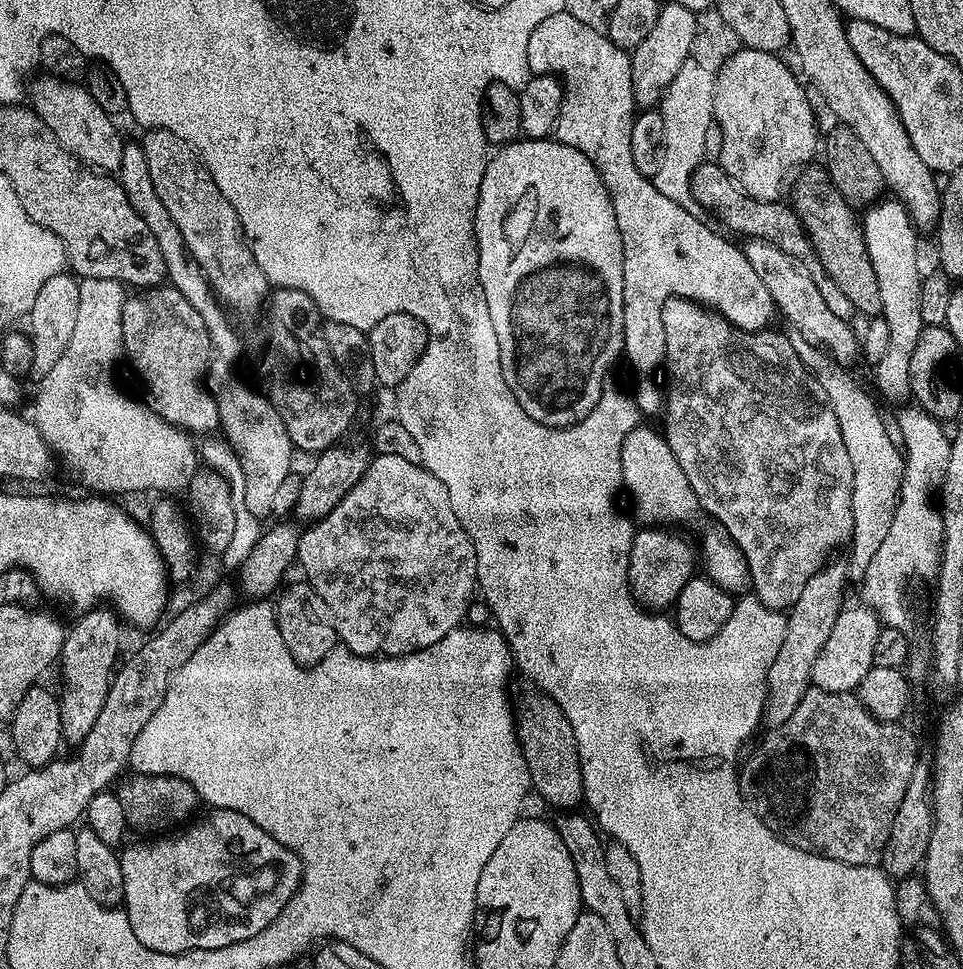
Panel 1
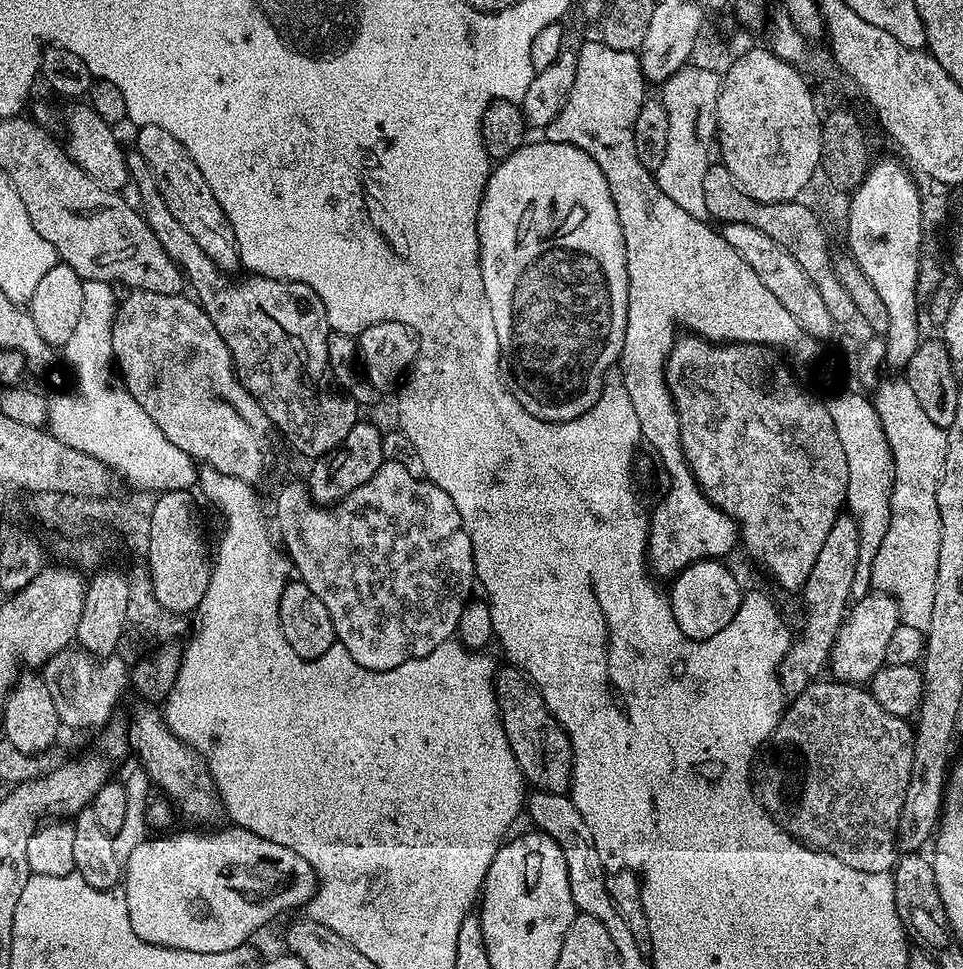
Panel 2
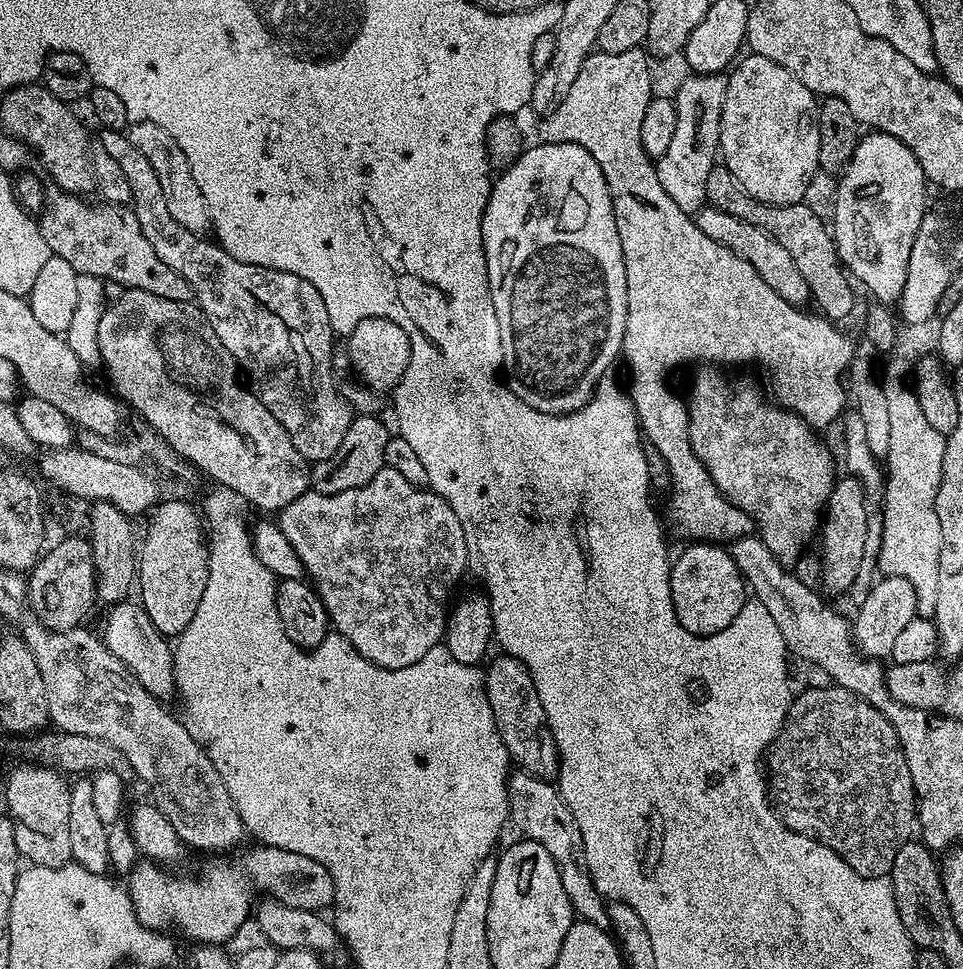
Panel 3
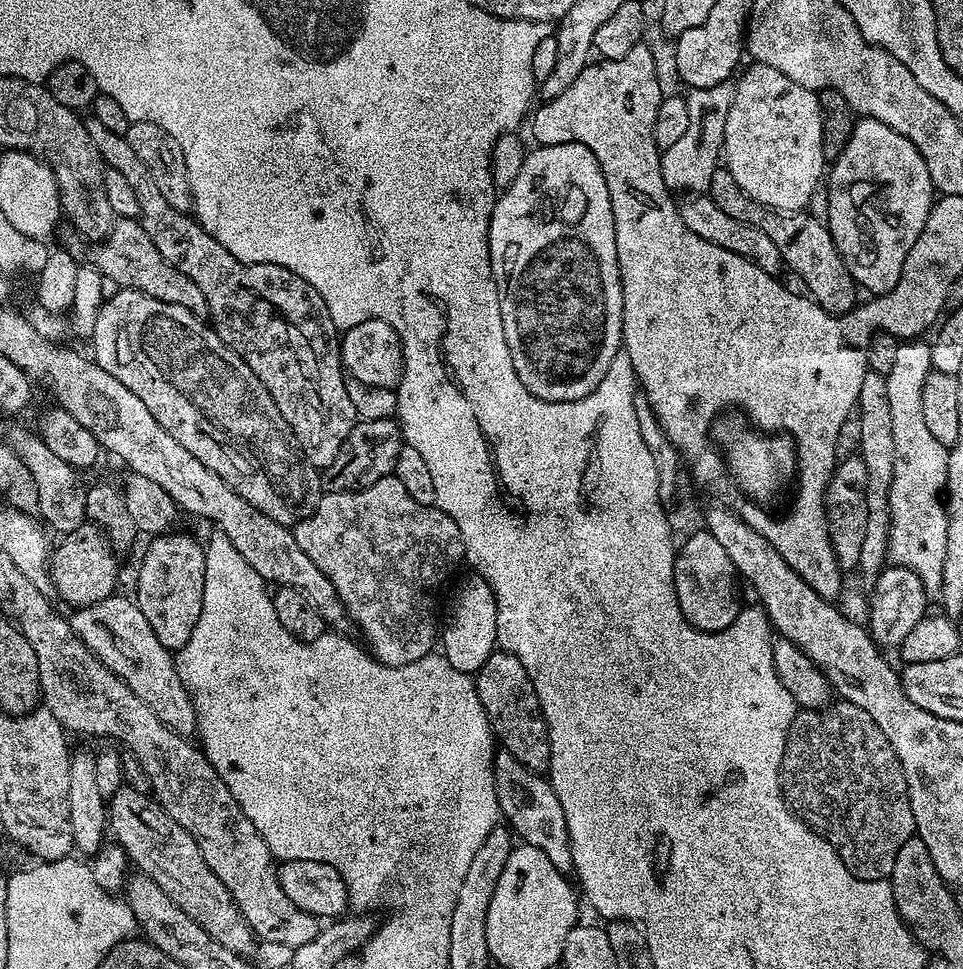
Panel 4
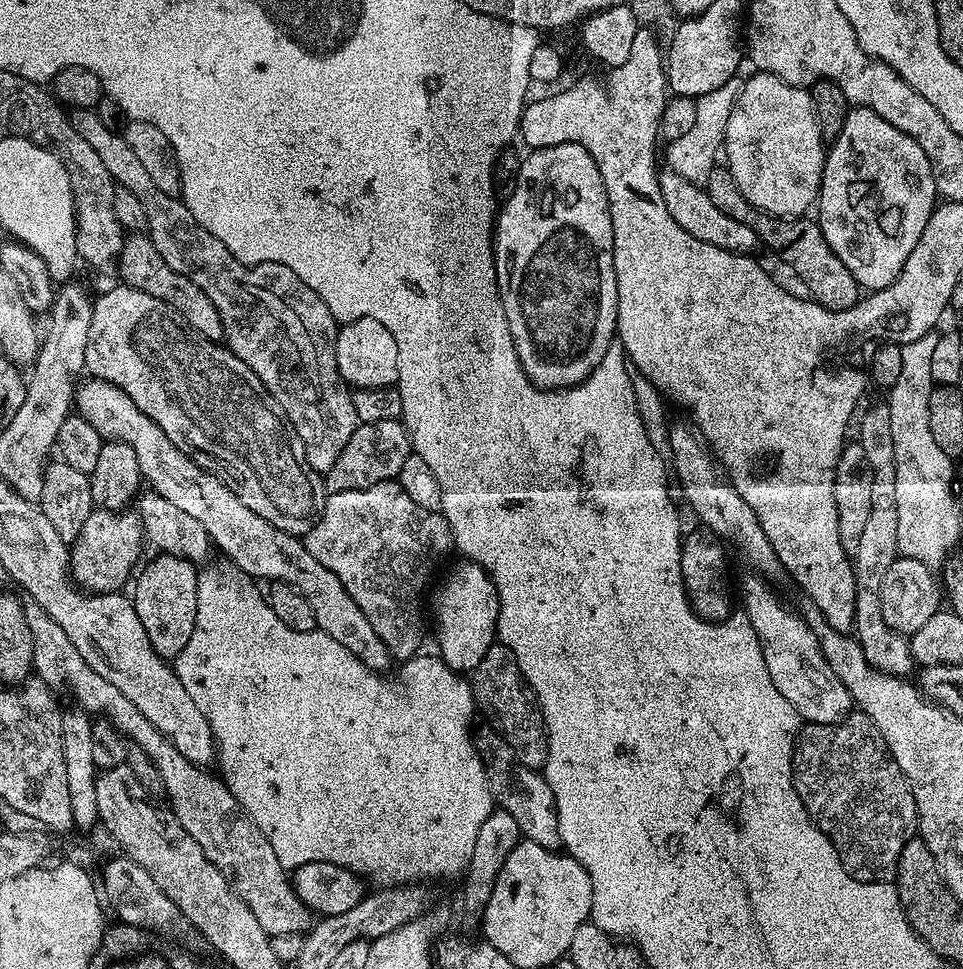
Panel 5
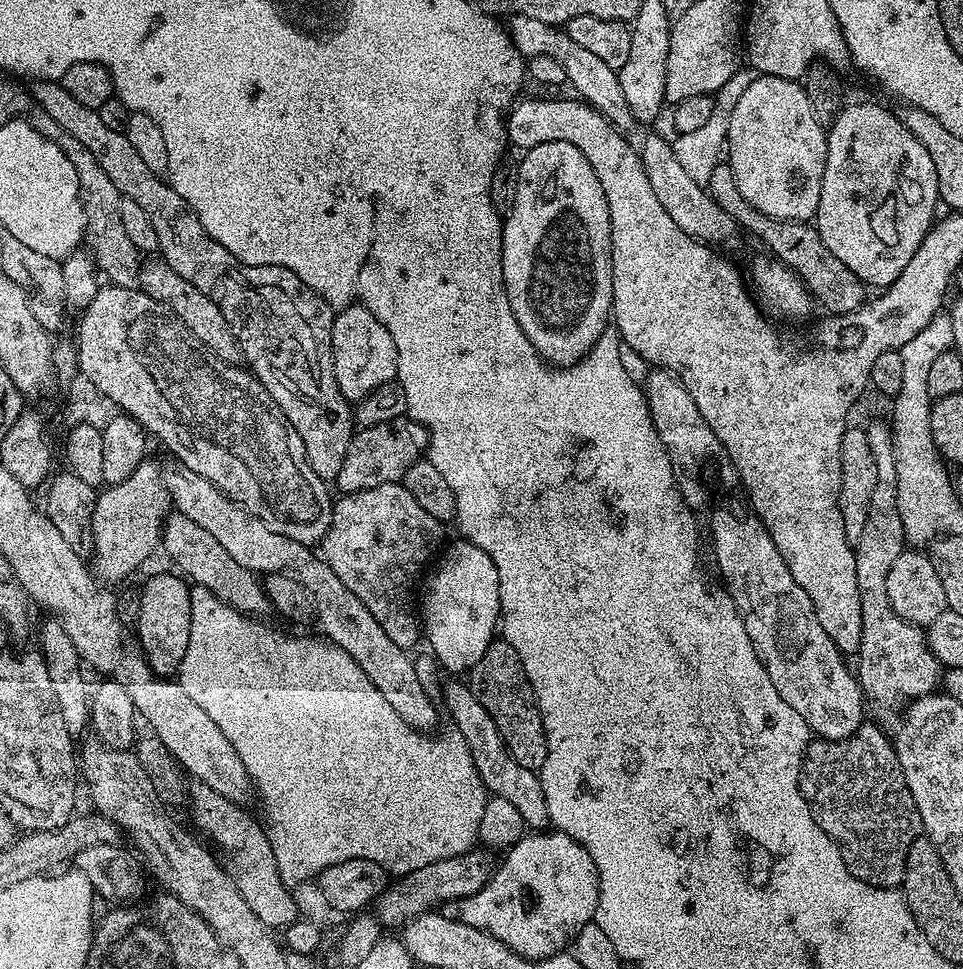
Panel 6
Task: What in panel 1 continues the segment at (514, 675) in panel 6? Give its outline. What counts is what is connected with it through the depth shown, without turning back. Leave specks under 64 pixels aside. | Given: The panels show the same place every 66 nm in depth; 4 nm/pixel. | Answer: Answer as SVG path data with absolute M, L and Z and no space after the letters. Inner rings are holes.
M524 682L520 693L514 696L516 737L524 751L526 766L530 770L532 788L556 810L576 810L584 799L584 783L580 769L580 751L574 738L574 730L562 714L558 702L554 702L542 689L531 682Z

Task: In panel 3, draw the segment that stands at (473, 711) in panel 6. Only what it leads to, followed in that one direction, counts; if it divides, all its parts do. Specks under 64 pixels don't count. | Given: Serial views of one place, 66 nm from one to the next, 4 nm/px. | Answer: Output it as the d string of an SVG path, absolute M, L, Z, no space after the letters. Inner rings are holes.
M513 771L508 777L508 815L511 827L516 827L523 839L546 846L546 854L554 858L573 913L581 919L589 920L594 926L611 929L612 922L608 917L607 903L598 894L593 880L583 866L583 861L577 857L578 851L582 850L581 831L578 830L570 808L560 797L559 787L555 783L531 776L526 771Z

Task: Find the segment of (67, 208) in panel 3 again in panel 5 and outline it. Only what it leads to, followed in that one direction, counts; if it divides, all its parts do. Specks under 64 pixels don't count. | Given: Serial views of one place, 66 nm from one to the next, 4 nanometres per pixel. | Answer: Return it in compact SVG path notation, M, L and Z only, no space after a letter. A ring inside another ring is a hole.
M132 234L125 239L124 249L118 261L119 272L121 278L124 279L121 281L127 287L142 290L142 294L150 294L150 298L158 298L174 310L178 310L178 314L182 314L182 318L200 336L217 342L223 341L222 318L218 318L218 310L214 310L214 302L210 302L210 298L206 298L206 294L202 294L202 290L198 290L198 286L194 286L194 282L190 282L190 278L186 278L182 274L178 274L178 270L170 270L170 266L166 266L162 254L158 254L158 250L154 250L154 242L148 235Z

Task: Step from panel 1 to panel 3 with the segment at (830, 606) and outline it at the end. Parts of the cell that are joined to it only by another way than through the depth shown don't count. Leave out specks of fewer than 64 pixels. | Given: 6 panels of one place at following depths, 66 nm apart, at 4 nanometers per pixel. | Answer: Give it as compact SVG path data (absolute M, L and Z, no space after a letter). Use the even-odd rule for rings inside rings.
M844 474L832 487L828 503L824 505L822 523L818 529L818 544L820 540L820 584L825 593L836 596L847 594L852 589L854 578L858 578L858 570L862 567L862 557L866 554L866 538L868 537L868 513L870 505L864 494L864 485L851 474Z

